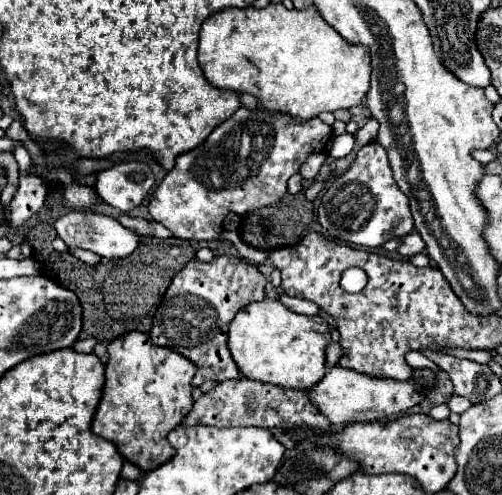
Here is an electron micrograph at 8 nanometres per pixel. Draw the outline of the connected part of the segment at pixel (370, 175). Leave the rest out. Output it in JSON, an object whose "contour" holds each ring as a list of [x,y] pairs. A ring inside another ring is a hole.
{"contour":[[[379,143],[363,145],[357,151],[357,159],[349,171],[337,177],[323,195],[323,203],[317,211],[321,227],[335,241],[353,243],[359,247],[381,247],[387,239],[405,237],[413,231],[413,217],[409,211],[409,199],[397,189],[393,173],[387,161],[387,153]]]}

